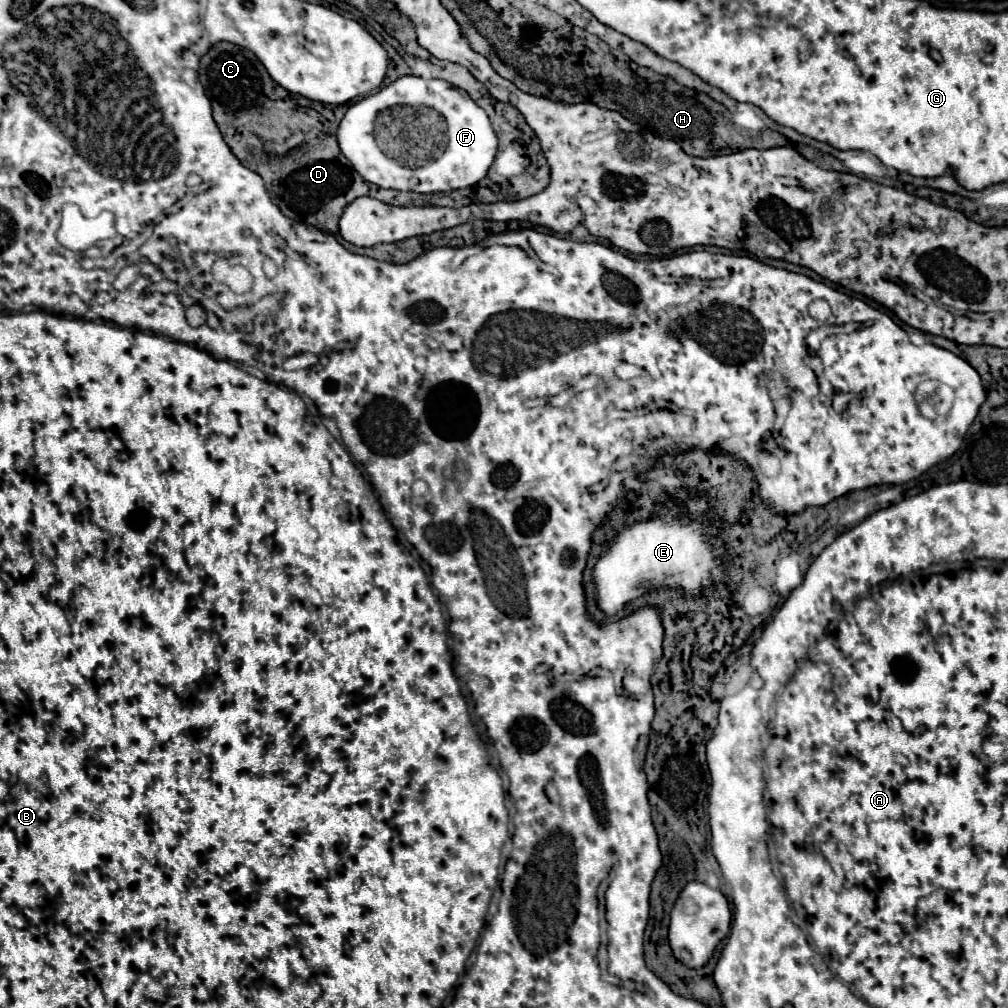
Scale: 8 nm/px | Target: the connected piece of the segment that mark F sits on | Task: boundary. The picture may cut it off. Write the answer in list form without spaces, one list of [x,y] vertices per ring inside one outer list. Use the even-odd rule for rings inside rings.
[[[401,76],[379,92],[351,104],[339,124],[337,138],[341,152],[367,182],[381,188],[411,190],[421,194],[449,192],[477,184],[487,174],[497,152],[497,134],[487,112],[477,106],[465,90],[451,86],[445,80],[425,80],[419,76]],[[391,106],[425,106],[435,112],[417,112],[417,108],[405,112]],[[383,110],[387,114],[395,110],[391,124],[381,126],[379,112]],[[437,143],[441,143],[438,146],[441,156],[437,156]],[[389,156],[395,160],[389,160]]]

